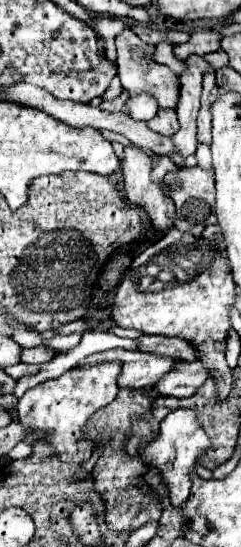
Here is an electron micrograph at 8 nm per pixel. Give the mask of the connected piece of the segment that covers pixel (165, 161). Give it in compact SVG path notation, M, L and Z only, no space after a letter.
M162 156L154 162L154 170L152 170L152 178L154 182L164 182L164 176L170 172L178 172L182 166L178 166L170 156Z

